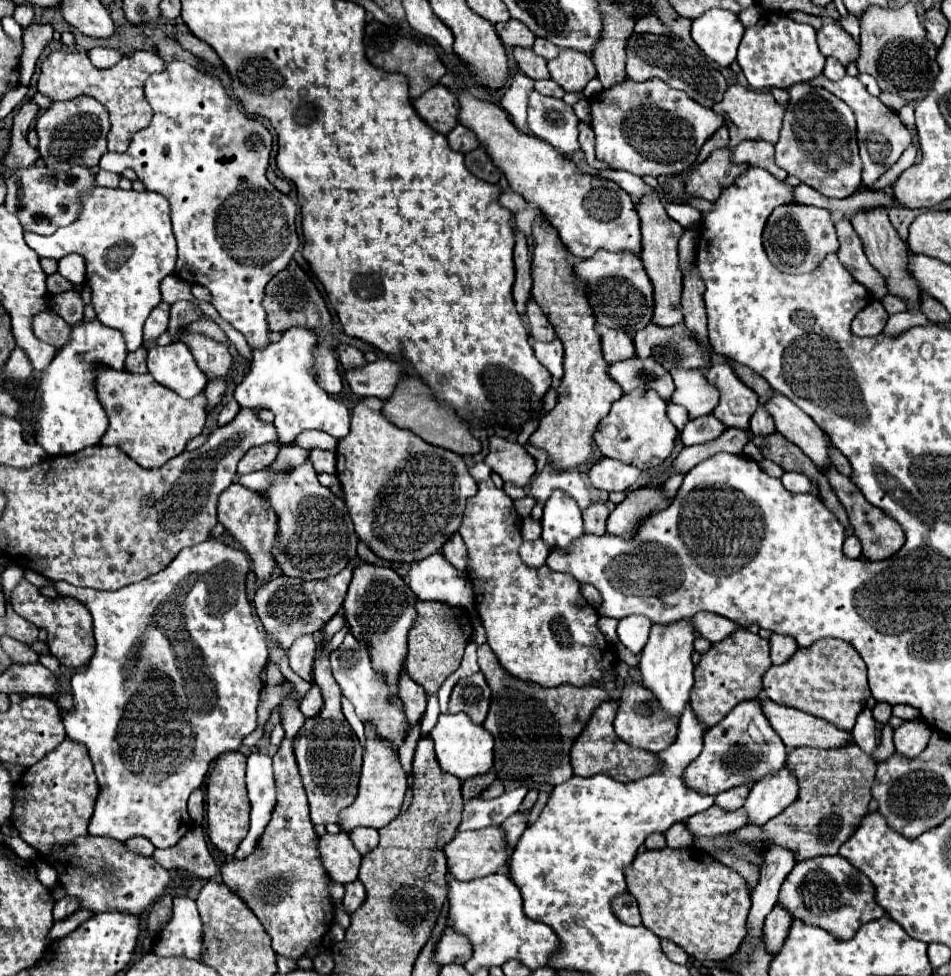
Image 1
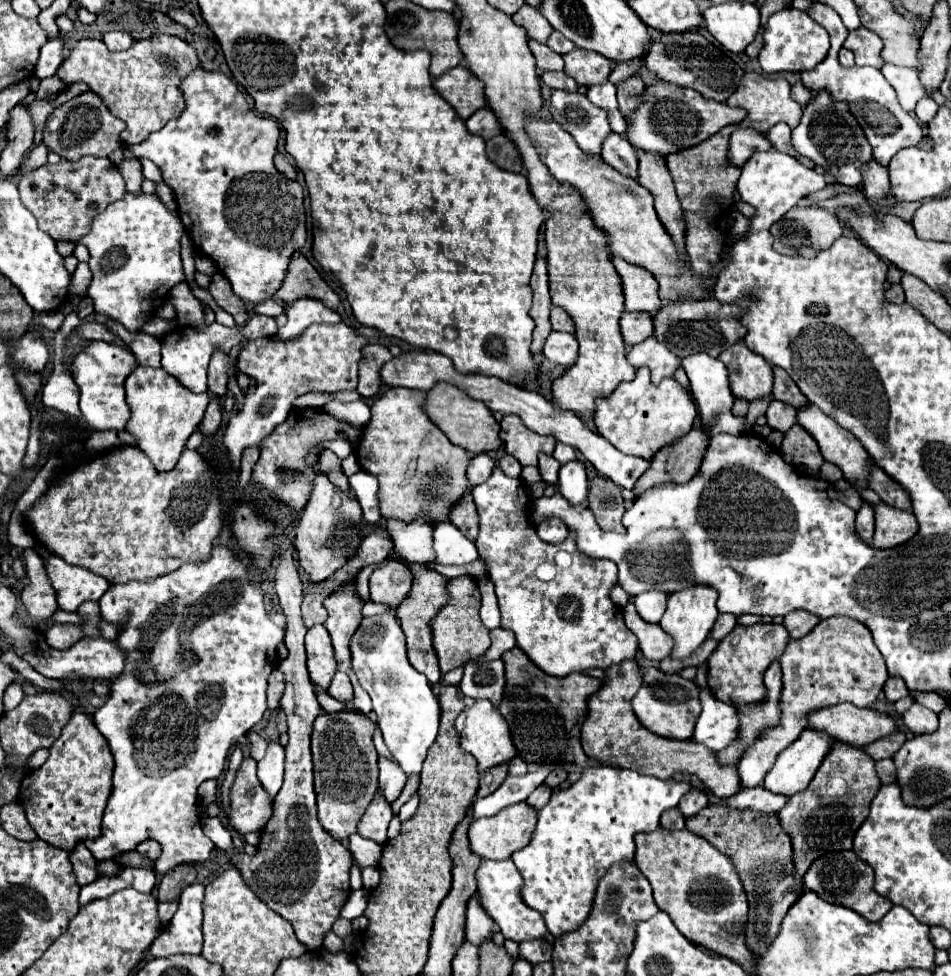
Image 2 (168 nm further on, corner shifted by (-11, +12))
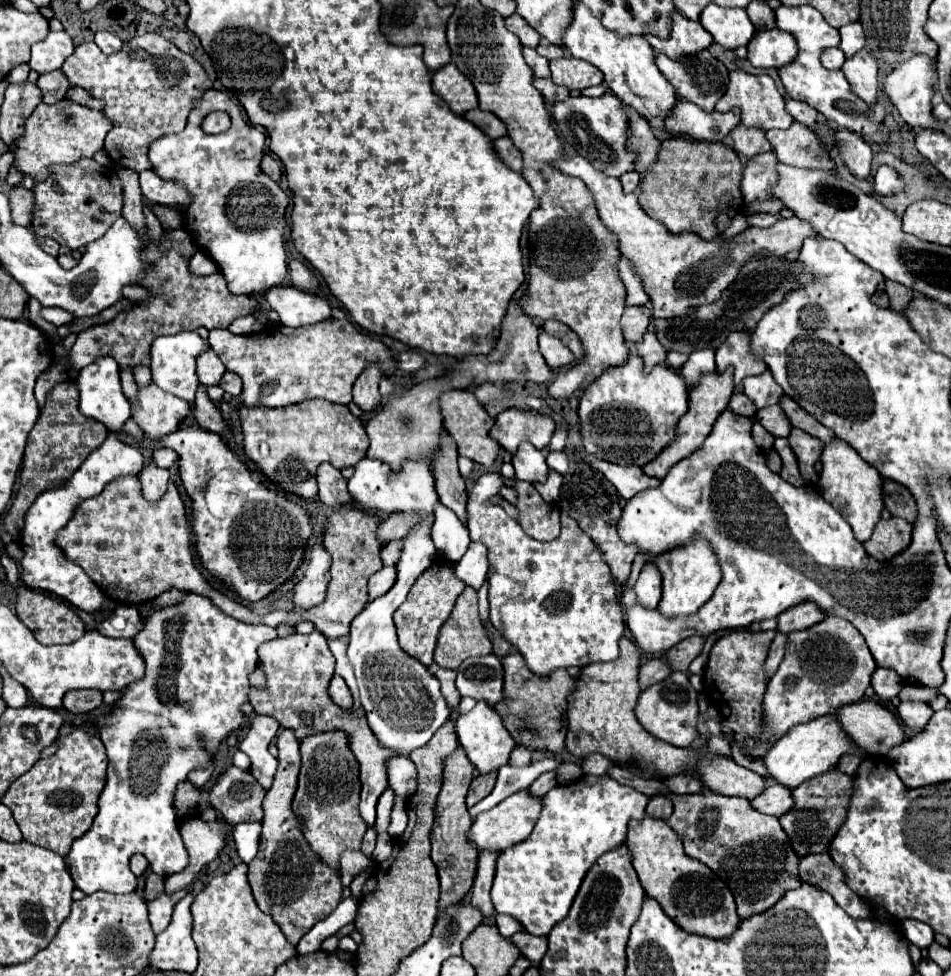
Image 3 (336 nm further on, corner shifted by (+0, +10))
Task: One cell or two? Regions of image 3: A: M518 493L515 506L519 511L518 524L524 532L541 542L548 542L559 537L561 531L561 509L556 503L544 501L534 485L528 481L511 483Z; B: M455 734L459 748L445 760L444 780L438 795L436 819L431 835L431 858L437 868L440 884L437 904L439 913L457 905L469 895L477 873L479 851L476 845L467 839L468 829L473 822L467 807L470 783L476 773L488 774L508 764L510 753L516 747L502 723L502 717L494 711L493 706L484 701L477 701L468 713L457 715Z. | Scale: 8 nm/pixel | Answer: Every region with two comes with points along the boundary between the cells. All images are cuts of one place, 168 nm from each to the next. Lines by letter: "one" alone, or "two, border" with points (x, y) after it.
A: one
B: two, border (459, 747), (462, 748), (476, 772)

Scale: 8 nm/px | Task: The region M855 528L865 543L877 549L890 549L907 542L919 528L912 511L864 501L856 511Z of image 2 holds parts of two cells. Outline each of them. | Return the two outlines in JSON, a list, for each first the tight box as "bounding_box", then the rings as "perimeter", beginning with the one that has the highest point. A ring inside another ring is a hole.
[{"bounding_box":[855,501,875,545],"perimeter":[[[864,501],[861,508],[856,511],[855,528],[860,538],[865,543],[872,545],[873,536],[875,532],[875,512],[874,505]]]},{"bounding_box":[872,503,919,549],"perimeter":[[[881,503],[874,505],[875,532],[872,547],[890,549],[907,542],[919,528],[912,511],[899,510]]]}]

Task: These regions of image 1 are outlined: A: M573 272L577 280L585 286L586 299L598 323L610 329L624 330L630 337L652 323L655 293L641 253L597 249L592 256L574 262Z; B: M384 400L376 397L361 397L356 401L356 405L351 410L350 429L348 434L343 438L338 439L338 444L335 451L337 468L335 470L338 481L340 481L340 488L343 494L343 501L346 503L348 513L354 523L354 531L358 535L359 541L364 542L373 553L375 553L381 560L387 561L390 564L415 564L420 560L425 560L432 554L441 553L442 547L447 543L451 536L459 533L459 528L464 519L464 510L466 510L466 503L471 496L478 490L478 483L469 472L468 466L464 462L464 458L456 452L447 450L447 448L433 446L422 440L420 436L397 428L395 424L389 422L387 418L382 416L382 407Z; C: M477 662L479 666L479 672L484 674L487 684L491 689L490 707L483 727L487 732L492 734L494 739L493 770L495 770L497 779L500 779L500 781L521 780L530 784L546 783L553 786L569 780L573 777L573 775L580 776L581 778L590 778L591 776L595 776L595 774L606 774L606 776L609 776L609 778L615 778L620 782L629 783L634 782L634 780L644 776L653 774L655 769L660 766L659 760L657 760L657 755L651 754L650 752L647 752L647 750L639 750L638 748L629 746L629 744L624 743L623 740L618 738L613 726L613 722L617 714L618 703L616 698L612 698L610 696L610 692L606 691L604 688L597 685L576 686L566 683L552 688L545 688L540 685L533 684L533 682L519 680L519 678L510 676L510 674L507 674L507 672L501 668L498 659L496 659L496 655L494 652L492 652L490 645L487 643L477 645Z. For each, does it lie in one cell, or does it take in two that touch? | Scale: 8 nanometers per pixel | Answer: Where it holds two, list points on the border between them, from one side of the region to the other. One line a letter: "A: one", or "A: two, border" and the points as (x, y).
A: one
B: one
C: two, border (611, 697), (591, 714), (582, 731), (572, 742), (569, 751), (569, 761), (573, 774)

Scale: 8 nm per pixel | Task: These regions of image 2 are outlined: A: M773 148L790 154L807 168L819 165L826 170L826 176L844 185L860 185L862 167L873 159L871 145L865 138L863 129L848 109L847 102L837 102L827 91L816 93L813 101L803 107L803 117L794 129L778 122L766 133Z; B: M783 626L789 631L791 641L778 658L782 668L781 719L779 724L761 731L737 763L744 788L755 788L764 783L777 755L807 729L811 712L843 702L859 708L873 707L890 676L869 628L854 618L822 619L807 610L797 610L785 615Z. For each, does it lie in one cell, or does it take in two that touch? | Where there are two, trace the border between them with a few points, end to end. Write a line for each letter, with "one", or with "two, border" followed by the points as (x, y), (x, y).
A: two, border (792, 129), (791, 143), (794, 149), (816, 164)
B: two, border (821, 618), (808, 633), (791, 640)

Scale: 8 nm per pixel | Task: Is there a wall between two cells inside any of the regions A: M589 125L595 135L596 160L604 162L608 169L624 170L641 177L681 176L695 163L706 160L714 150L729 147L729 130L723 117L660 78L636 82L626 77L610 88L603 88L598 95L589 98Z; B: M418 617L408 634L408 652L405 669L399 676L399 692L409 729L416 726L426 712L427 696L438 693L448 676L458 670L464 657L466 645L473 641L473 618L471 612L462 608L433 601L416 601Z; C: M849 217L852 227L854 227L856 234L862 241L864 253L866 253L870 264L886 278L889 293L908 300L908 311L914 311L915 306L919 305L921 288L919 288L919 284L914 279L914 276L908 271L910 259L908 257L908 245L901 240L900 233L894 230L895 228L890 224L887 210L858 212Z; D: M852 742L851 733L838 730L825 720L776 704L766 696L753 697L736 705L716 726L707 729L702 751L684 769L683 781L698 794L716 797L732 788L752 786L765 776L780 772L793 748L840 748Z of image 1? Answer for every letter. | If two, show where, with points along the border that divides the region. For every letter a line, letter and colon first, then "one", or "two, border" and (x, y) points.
A: two, border (724, 125), (701, 146), (696, 158), (697, 162)
B: two, border (405, 669), (404, 671), (427, 695)
C: one
D: two, border (762, 697), (760, 699), (762, 713), (788, 750)

